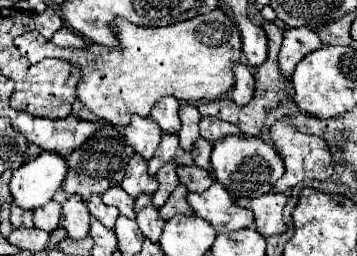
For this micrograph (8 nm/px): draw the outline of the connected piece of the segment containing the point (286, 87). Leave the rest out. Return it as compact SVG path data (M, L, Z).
M264 20L262 28L264 28L264 32L266 32L266 36L268 36L268 58L266 58L262 64L250 68L252 74L254 74L254 78L256 78L256 90L254 90L252 100L250 100L246 106L238 106L238 104L232 102L230 98L218 98L218 100L210 100L210 102L198 106L200 114L204 114L204 116L214 116L214 118L232 122L232 124L236 124L236 126L242 130L242 134L246 134L246 136L258 136L258 134L262 132L262 126L264 126L264 122L266 122L268 112L274 110L276 106L280 106L282 102L286 102L288 96L290 96L290 88L292 88L292 80L286 78L286 76L282 74L280 66L278 66L278 52L280 52L282 36L284 36L284 30L286 30L286 28L278 26L276 22L268 22L268 20Z

